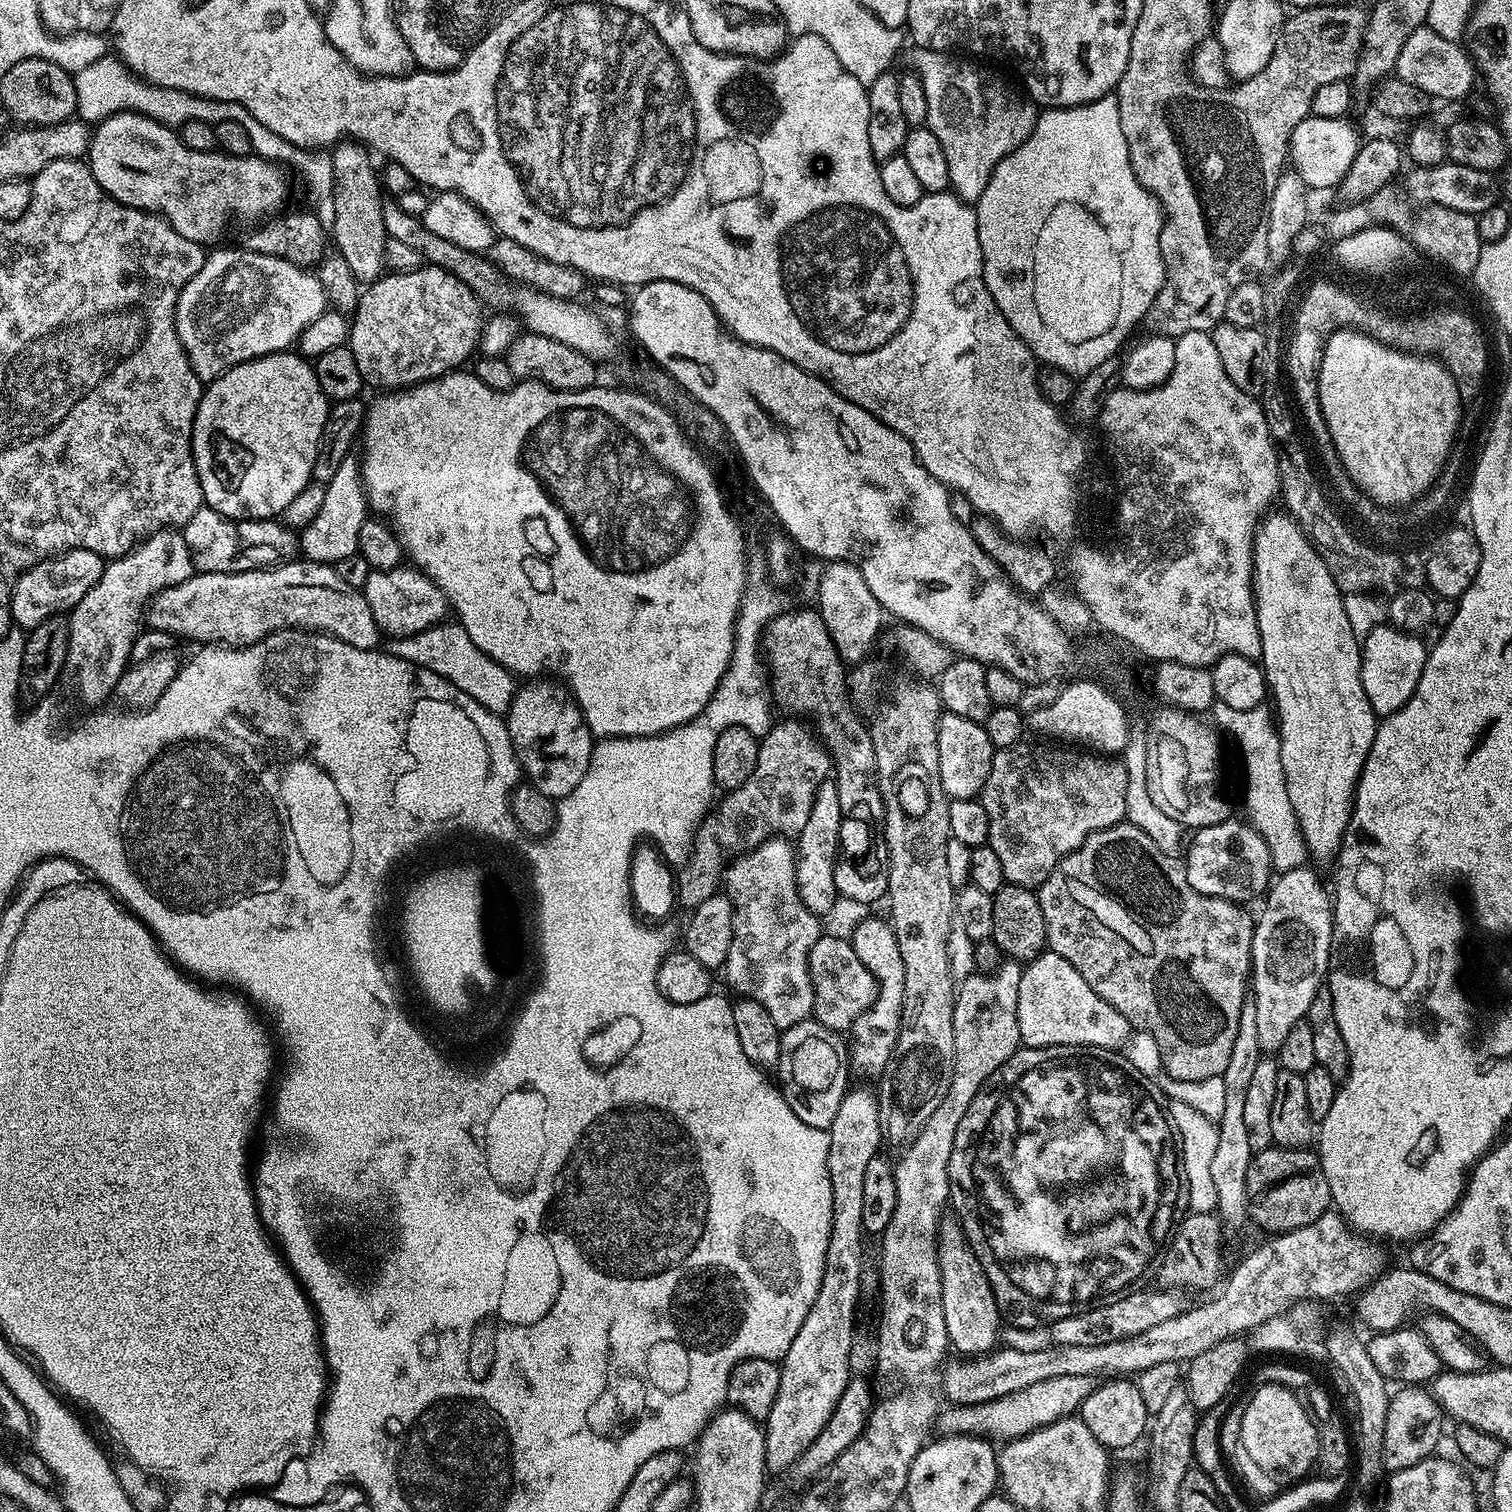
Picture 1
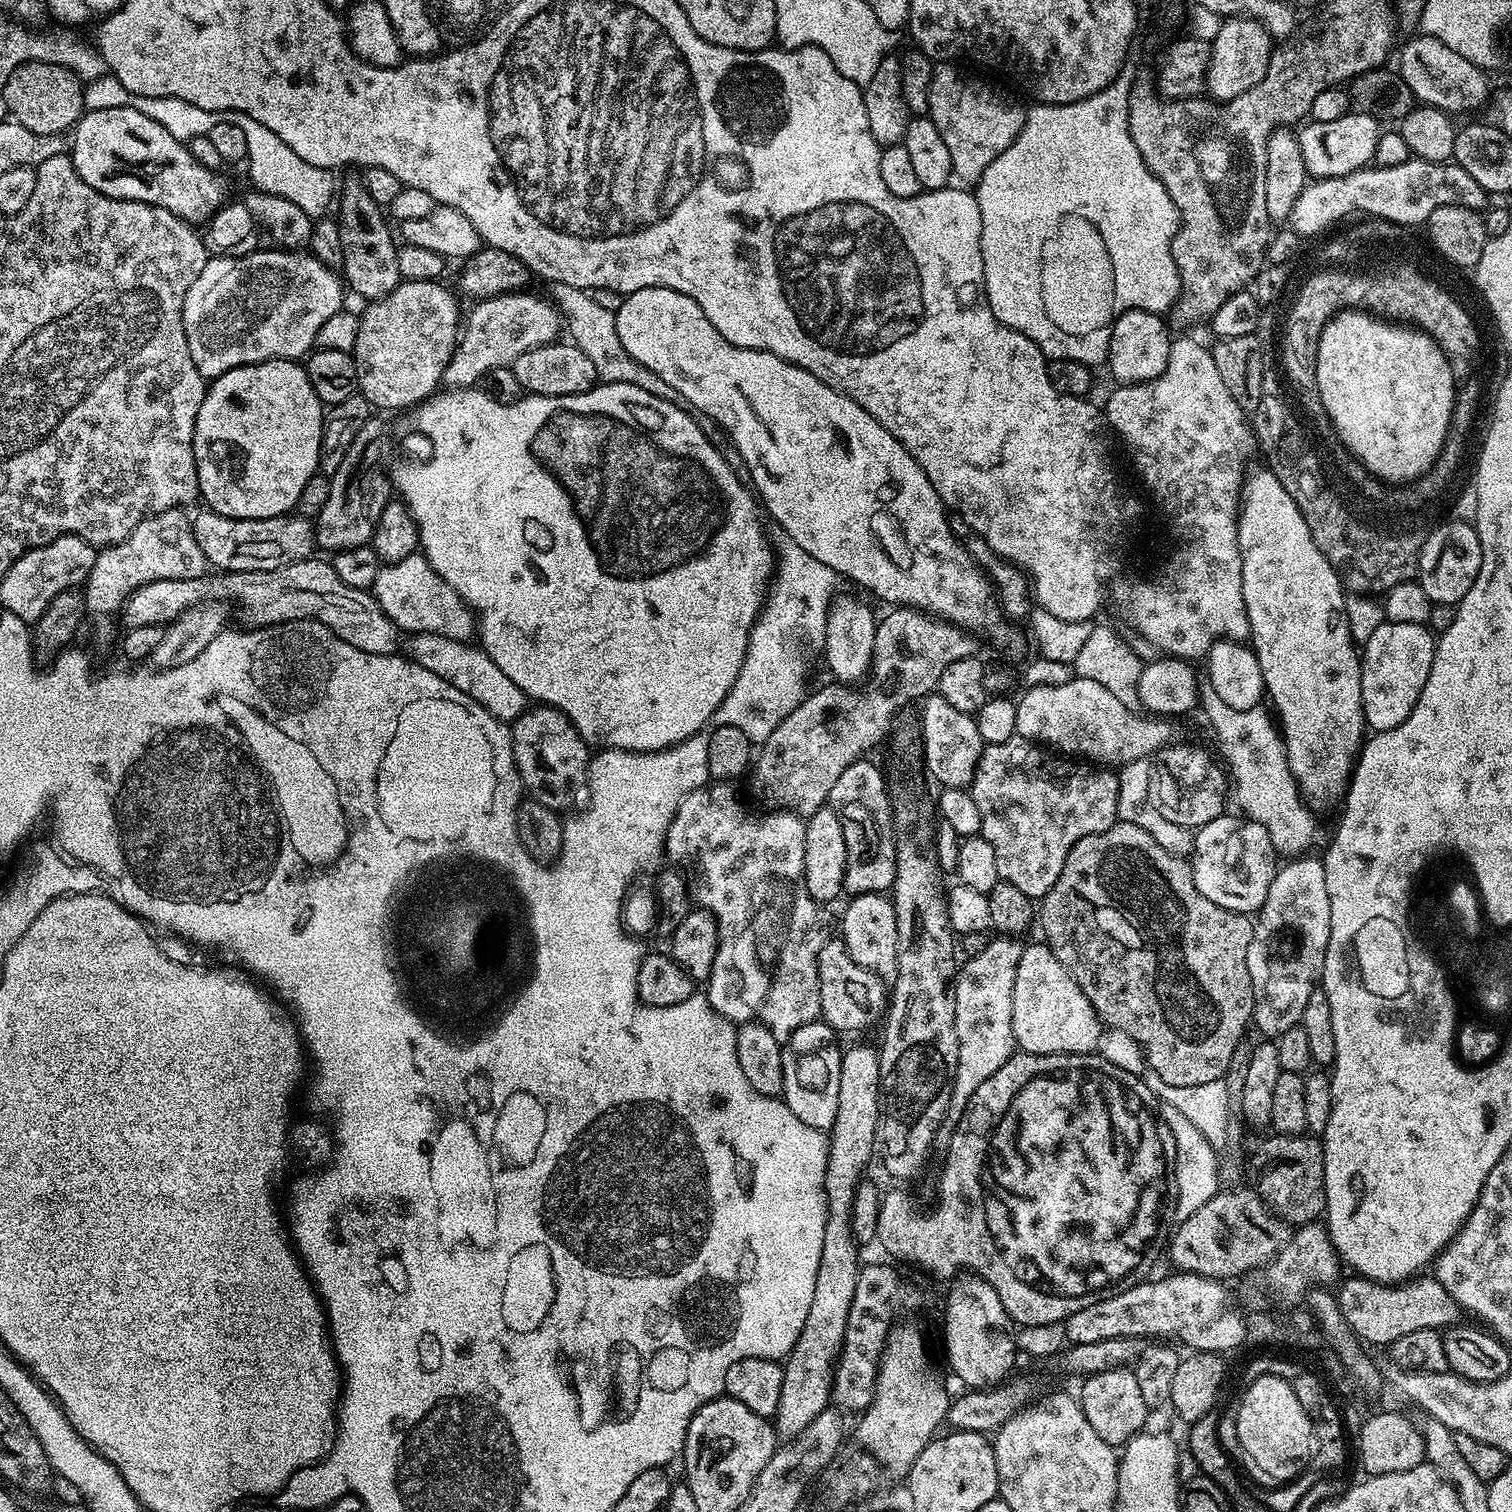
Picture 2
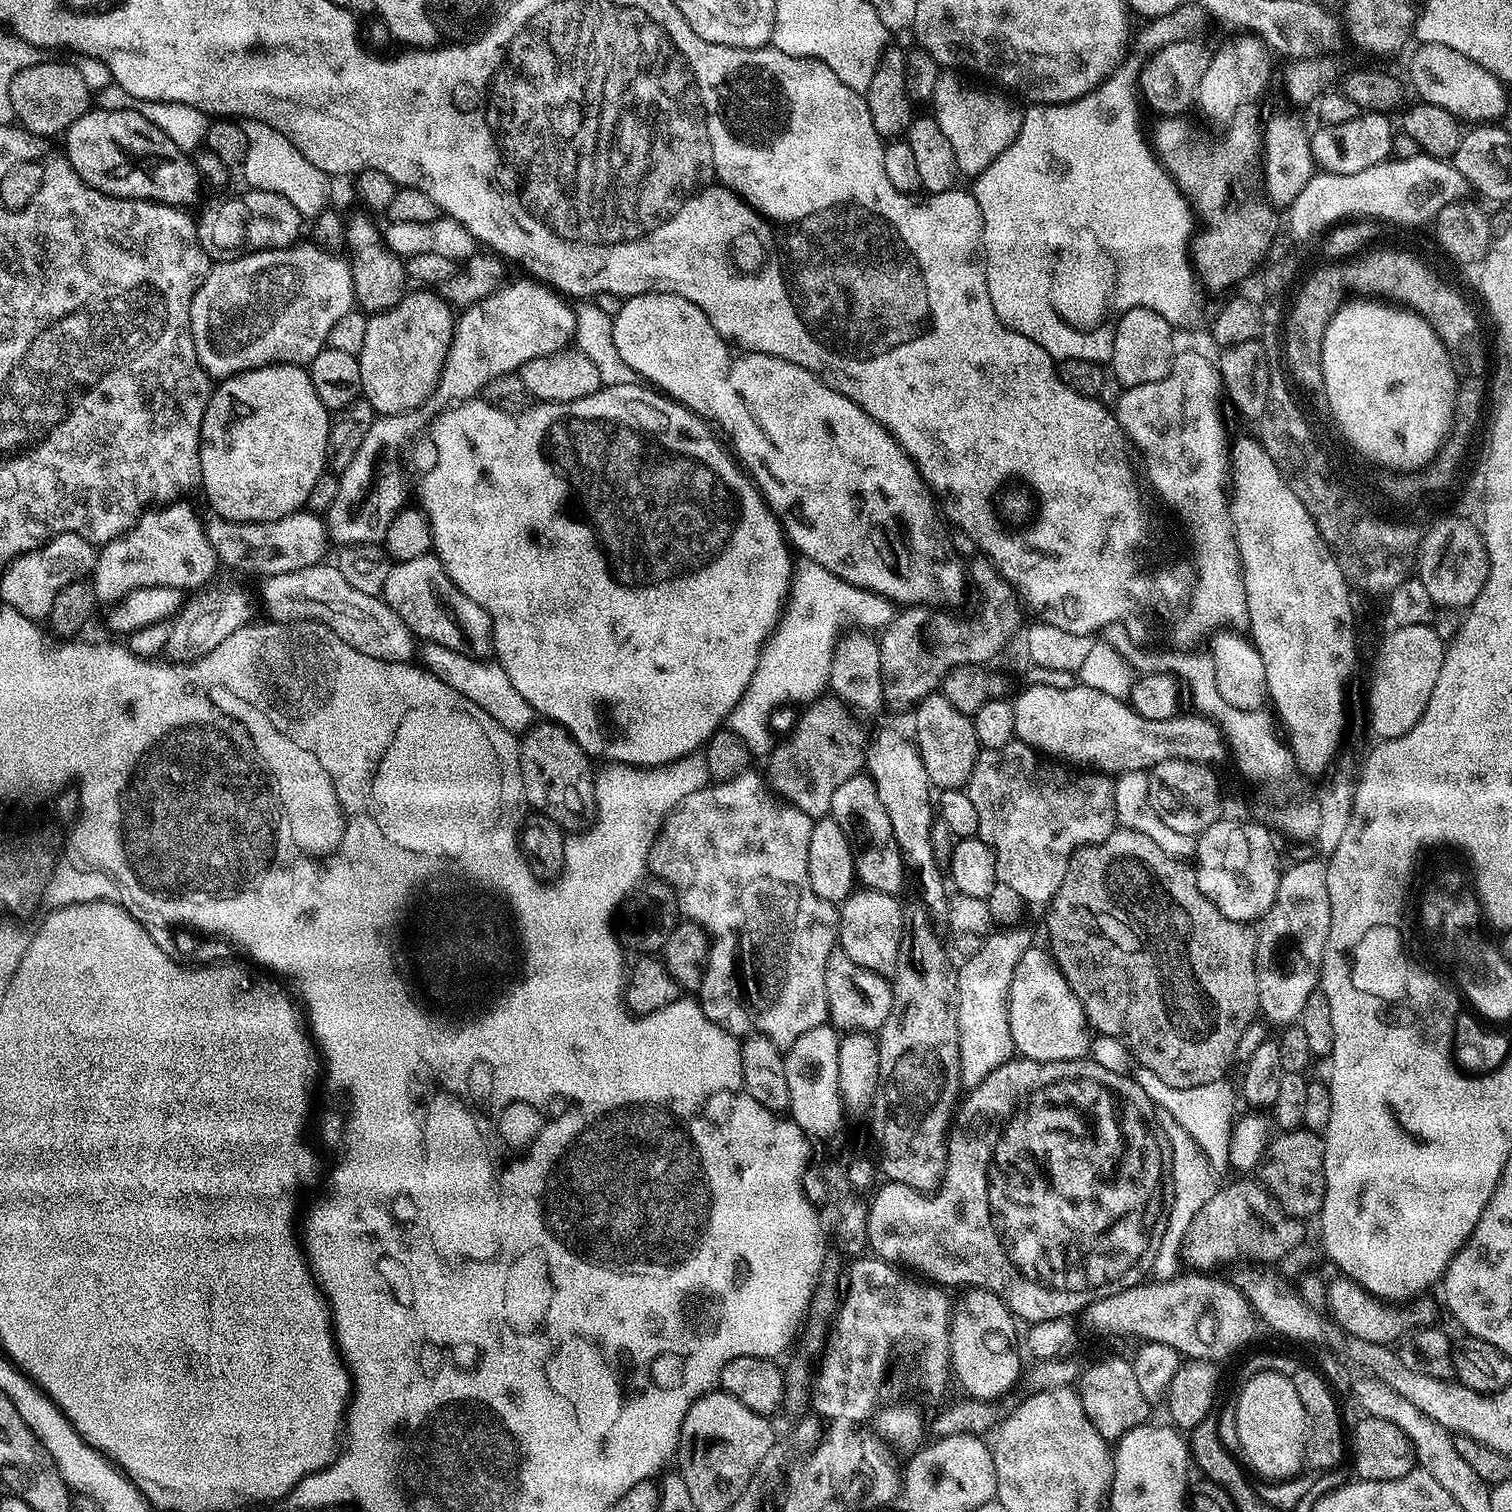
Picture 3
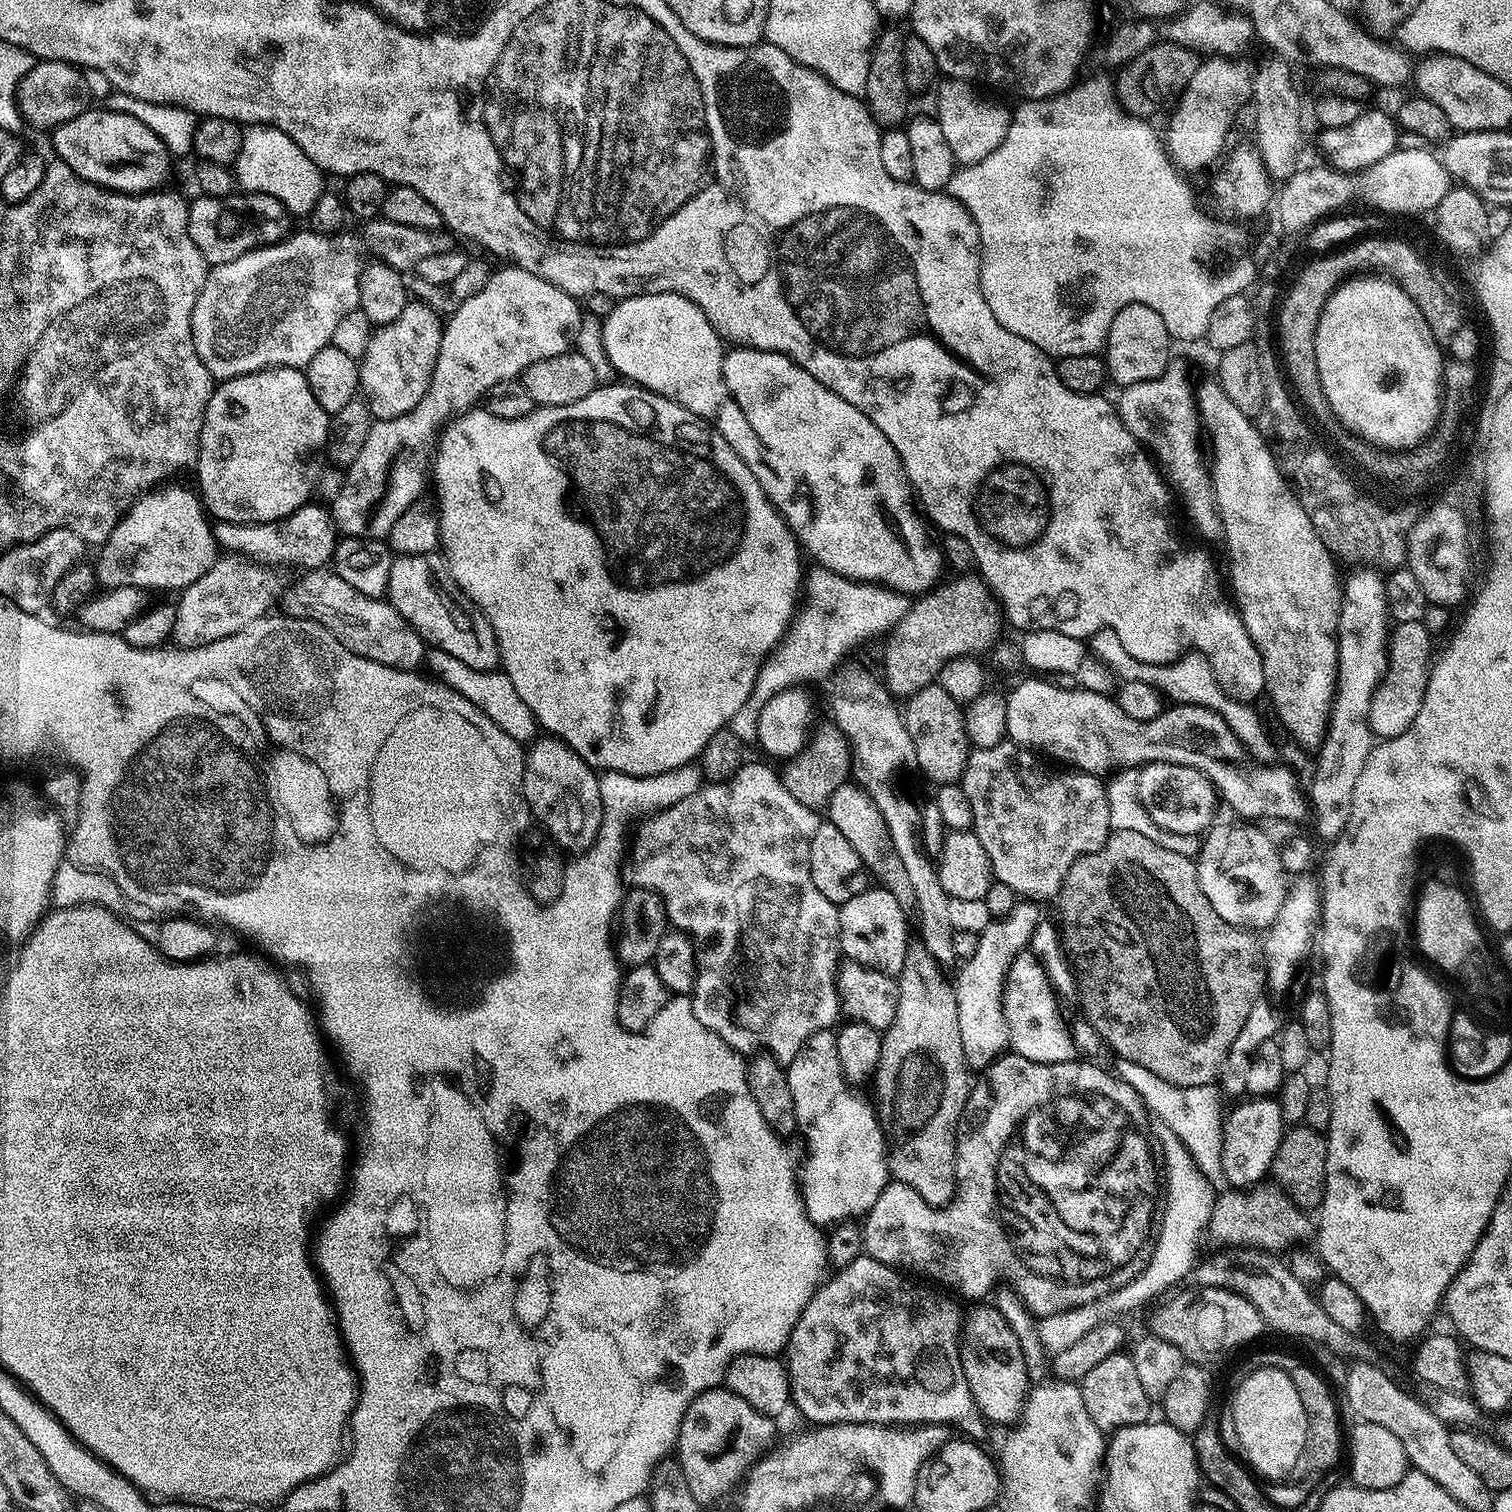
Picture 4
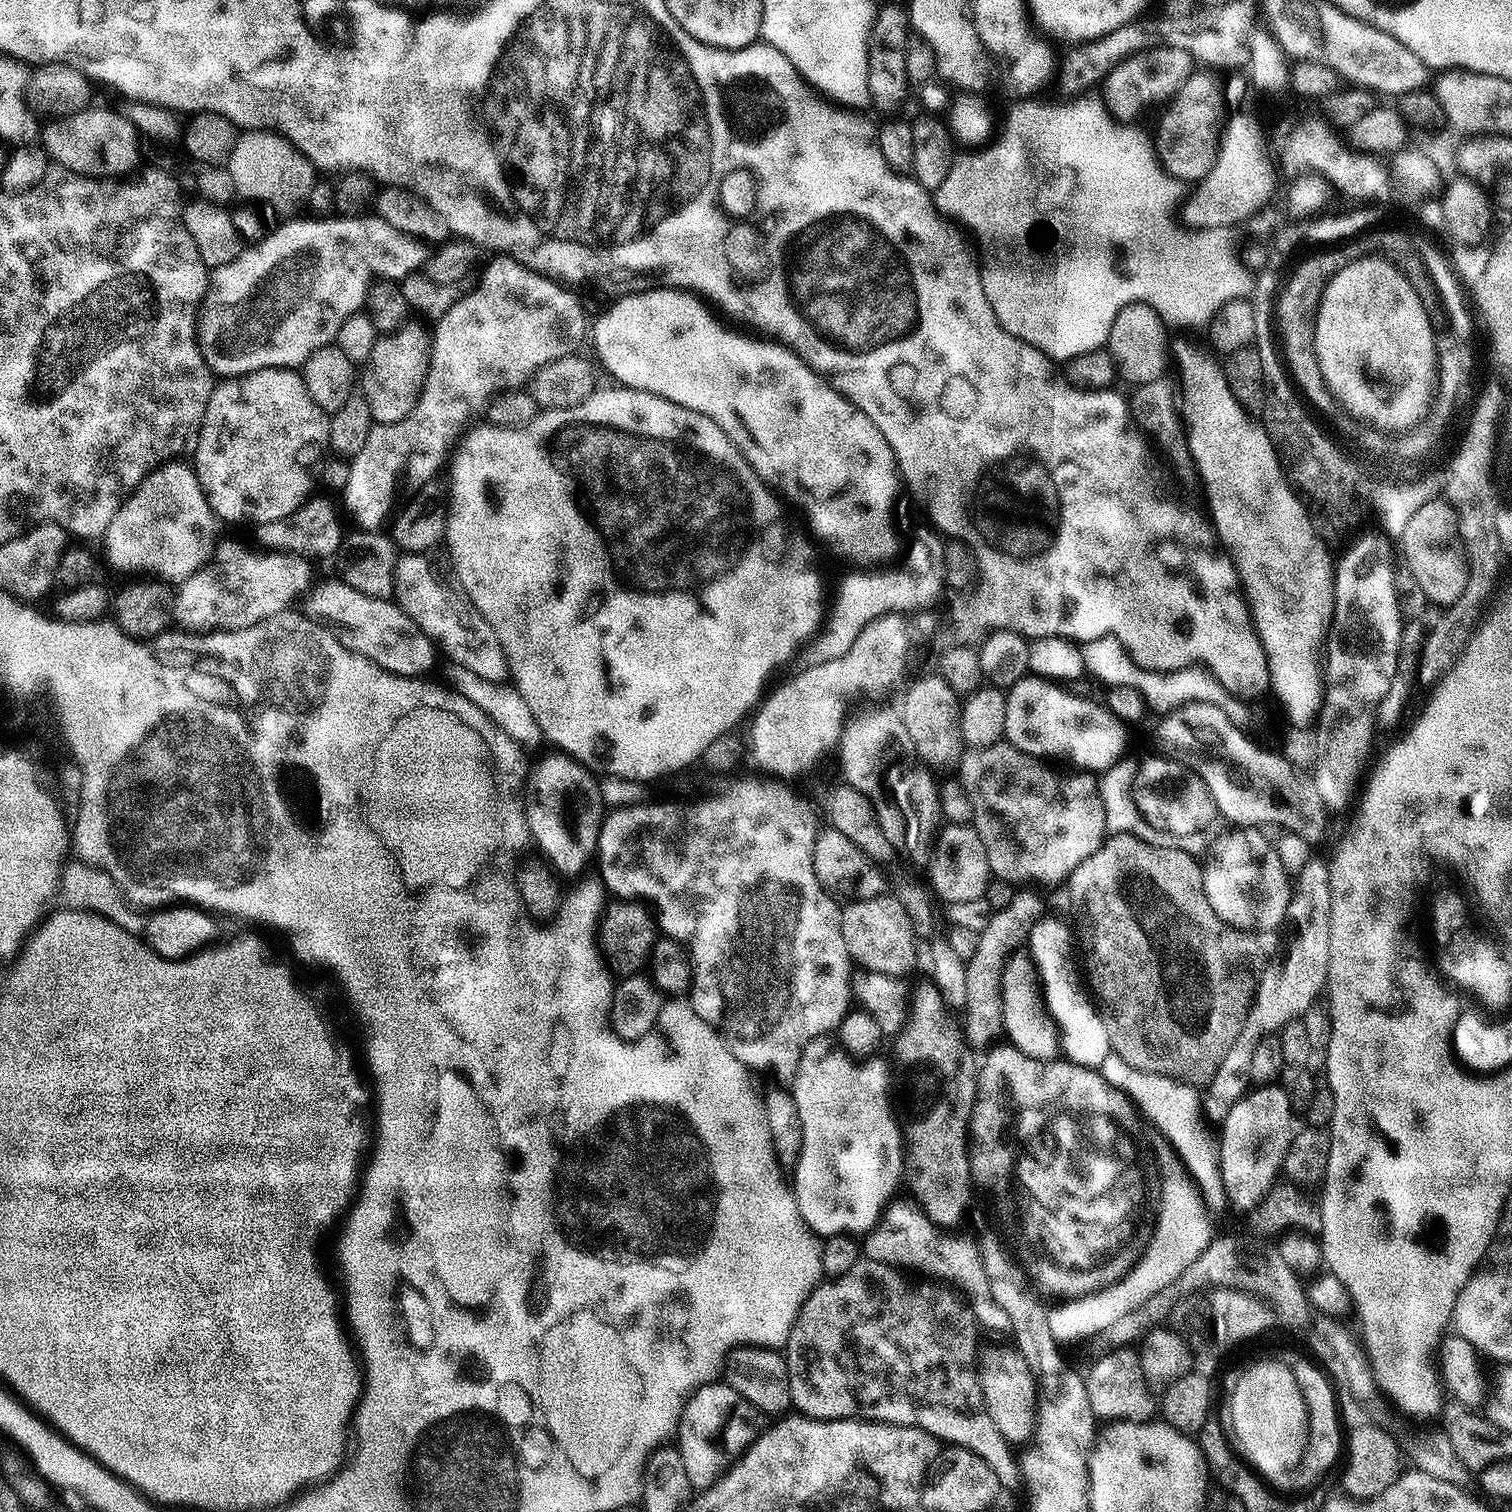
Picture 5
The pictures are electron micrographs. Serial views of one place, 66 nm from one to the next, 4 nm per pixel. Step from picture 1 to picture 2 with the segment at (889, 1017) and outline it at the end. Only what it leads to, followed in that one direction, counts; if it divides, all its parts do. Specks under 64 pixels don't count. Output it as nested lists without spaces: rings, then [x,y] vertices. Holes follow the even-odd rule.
[[[869,890],[865,896],[853,896],[847,901],[848,909],[840,920],[840,932],[846,950],[858,966],[870,970],[885,985],[891,986],[898,974],[898,918],[887,895]]]

